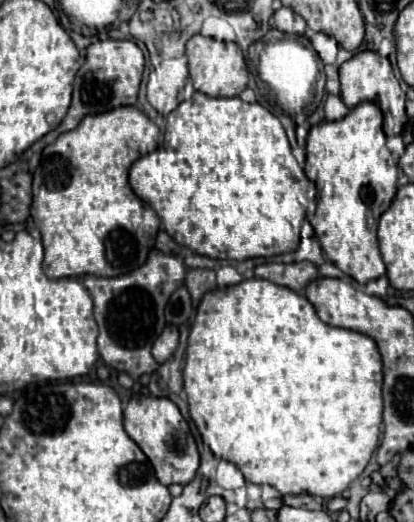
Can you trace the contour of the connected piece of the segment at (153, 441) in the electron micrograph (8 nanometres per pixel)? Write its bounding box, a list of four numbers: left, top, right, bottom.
[124,396,200,486]

